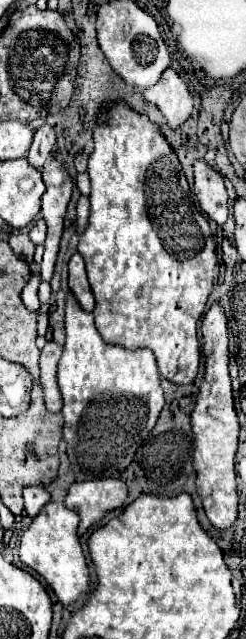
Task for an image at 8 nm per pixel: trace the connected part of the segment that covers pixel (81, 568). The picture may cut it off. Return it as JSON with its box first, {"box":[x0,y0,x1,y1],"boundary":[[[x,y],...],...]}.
{"box":[19,499,89,605],"boundary":[[[61,499],[49,501],[41,509],[41,515],[37,515],[31,521],[19,545],[21,563],[33,569],[37,575],[41,575],[47,581],[47,585],[53,587],[55,595],[63,605],[69,605],[77,601],[81,595],[89,593],[89,569],[79,545],[77,525],[79,525],[79,515],[69,511]]]}

